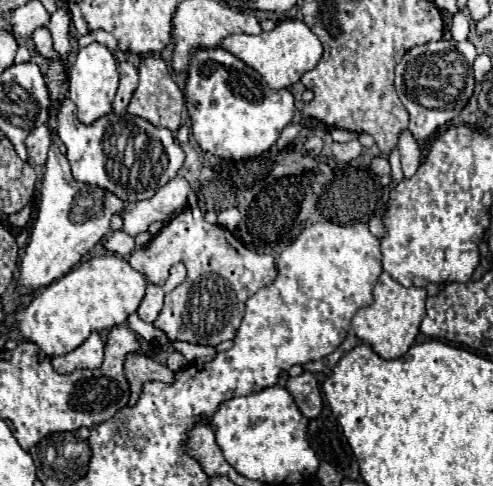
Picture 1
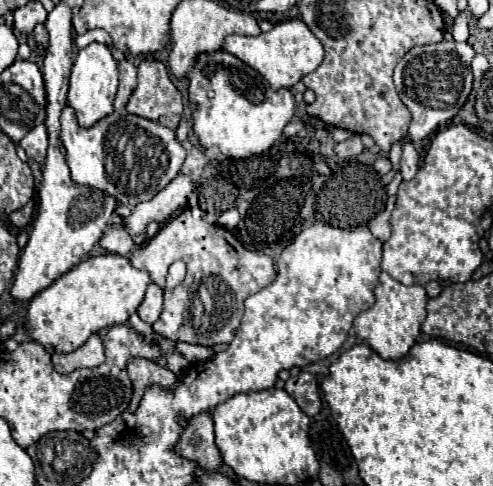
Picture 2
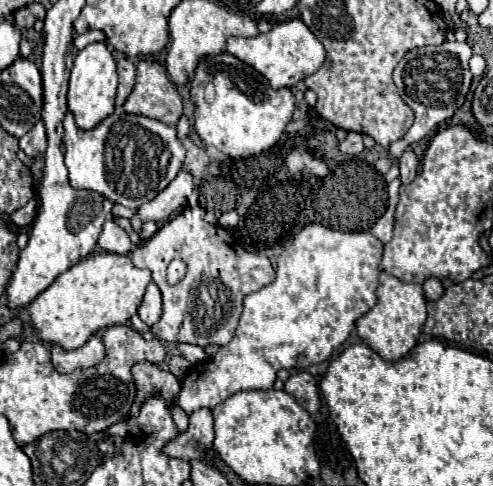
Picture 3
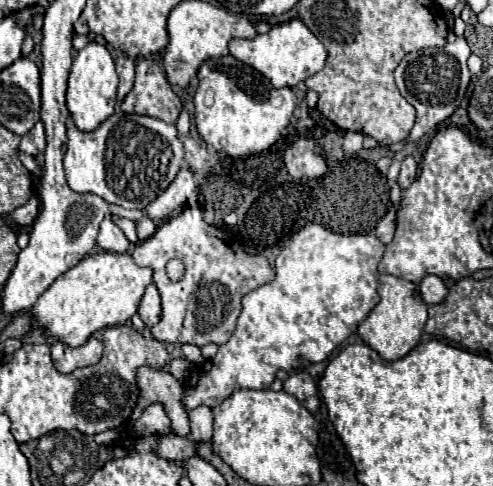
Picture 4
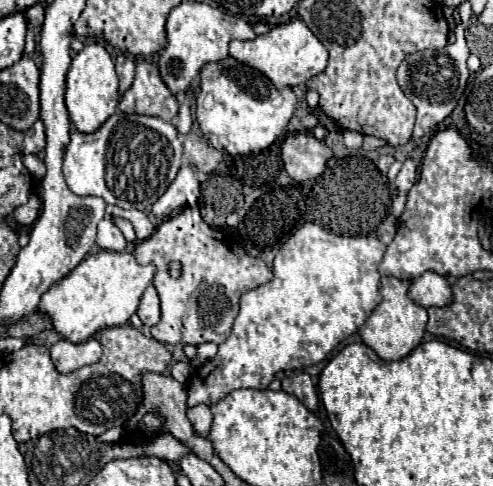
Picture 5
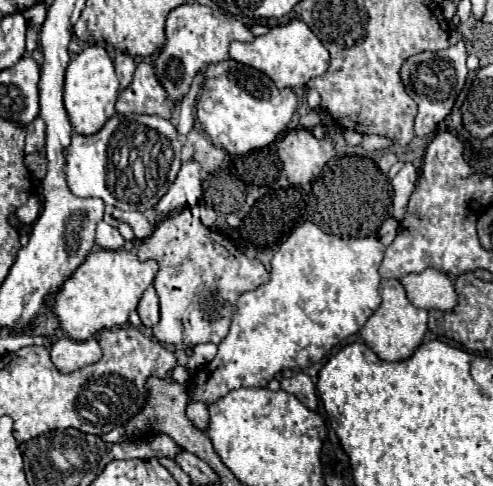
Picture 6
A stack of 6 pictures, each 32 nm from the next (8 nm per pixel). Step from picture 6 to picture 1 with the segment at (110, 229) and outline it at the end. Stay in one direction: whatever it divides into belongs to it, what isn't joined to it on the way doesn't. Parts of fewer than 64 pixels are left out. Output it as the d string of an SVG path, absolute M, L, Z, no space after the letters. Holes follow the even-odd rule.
M116 230L114 234L112 234L112 238L104 244L106 246L106 250L110 250L110 252L114 252L114 254L118 254L118 256L130 256L130 252L136 248L136 244L134 244L134 238L132 236L128 236L124 230Z

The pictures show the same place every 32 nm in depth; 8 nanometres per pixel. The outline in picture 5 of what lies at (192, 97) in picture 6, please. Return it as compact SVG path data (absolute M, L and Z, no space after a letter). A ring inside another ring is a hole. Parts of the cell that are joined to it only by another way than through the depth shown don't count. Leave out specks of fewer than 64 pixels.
M186 92L184 96L180 96L180 112L178 112L178 120L176 120L176 128L180 136L186 136L190 126L192 126L192 116L190 116L190 104L194 102L194 94Z

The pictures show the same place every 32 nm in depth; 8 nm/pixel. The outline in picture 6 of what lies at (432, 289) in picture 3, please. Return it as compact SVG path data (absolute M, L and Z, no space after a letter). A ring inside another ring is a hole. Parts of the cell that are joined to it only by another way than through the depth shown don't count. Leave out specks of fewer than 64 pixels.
M428 268L420 274L404 276L402 284L408 292L408 300L416 304L418 308L430 310L430 308L452 308L456 304L456 292L450 278L442 272L436 272L434 268Z

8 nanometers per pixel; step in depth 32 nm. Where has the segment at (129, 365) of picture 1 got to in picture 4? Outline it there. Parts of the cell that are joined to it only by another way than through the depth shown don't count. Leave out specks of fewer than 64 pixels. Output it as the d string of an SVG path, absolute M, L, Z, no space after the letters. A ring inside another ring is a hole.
M148 366L136 368L136 380L138 380L140 394L138 394L130 420L140 418L144 404L152 404L152 400L160 400L160 404L168 408L168 416L172 416L172 428L176 428L174 434L186 436L190 424L188 424L188 414L184 412L184 406L180 404L182 384L170 372L148 368Z

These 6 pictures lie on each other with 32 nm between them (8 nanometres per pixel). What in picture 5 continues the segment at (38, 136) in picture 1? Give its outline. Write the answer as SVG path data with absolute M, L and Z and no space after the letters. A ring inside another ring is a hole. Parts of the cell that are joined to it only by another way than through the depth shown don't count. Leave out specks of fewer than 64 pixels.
M38 120L26 134L22 142L22 152L24 154L40 154L44 150L44 124Z

